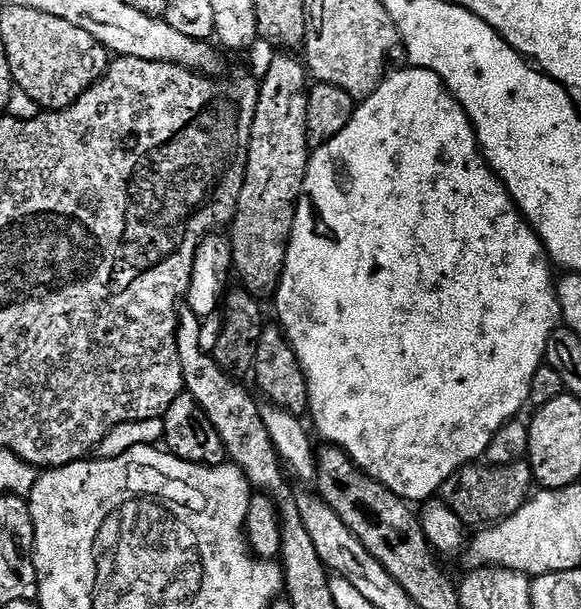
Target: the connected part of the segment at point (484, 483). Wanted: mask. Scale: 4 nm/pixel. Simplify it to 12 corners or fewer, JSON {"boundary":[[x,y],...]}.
{"boundary":[[524,460],[471,464],[440,498],[467,527],[503,522],[533,484]]}

